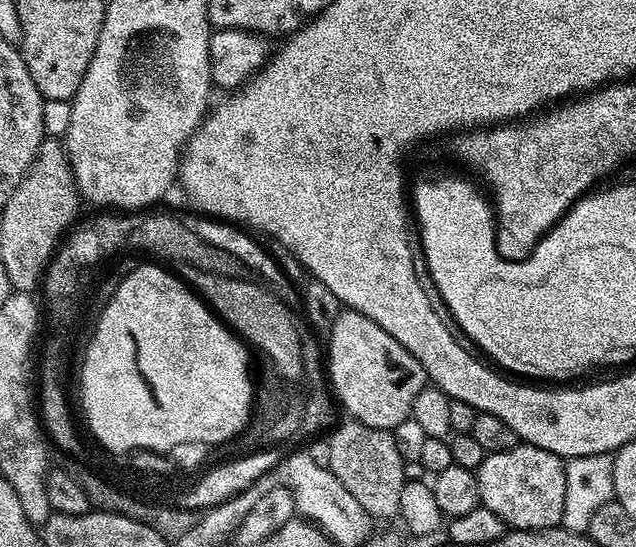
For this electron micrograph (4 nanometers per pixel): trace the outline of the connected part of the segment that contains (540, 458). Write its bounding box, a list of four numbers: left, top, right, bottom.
[477,442,566,531]

